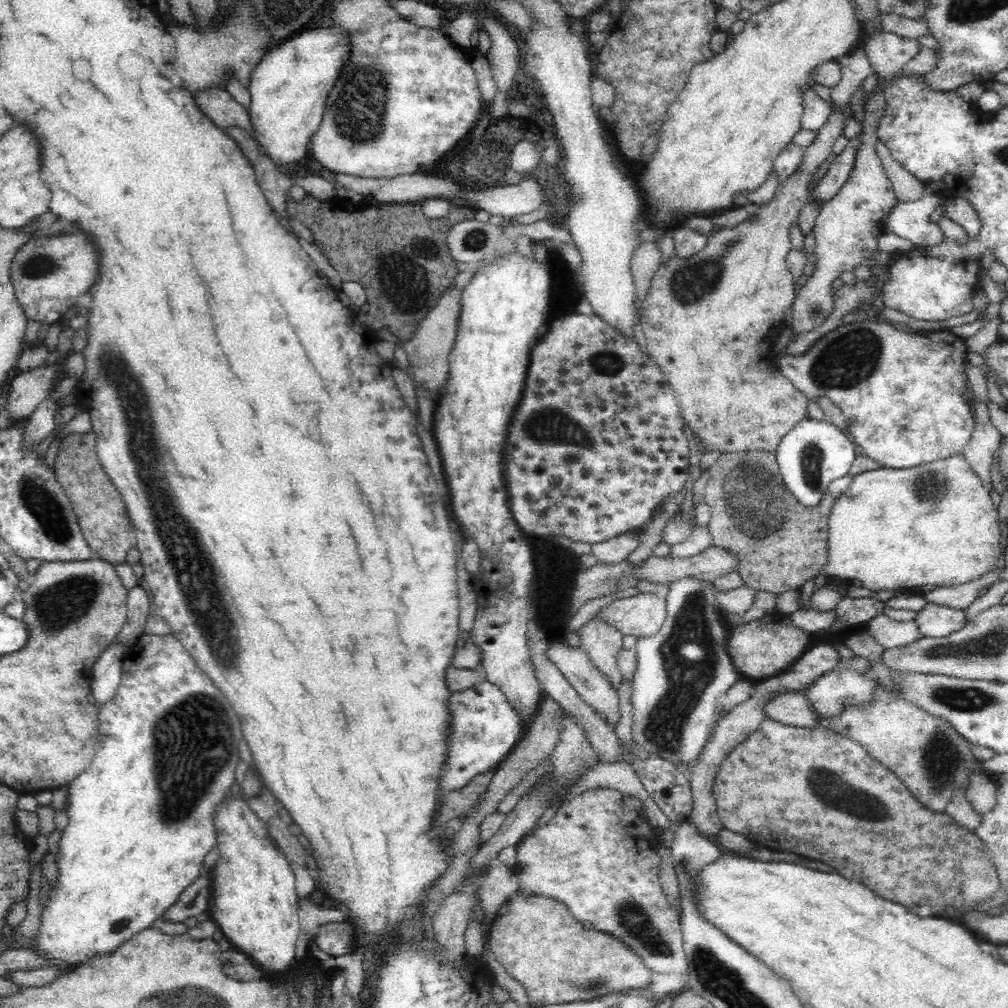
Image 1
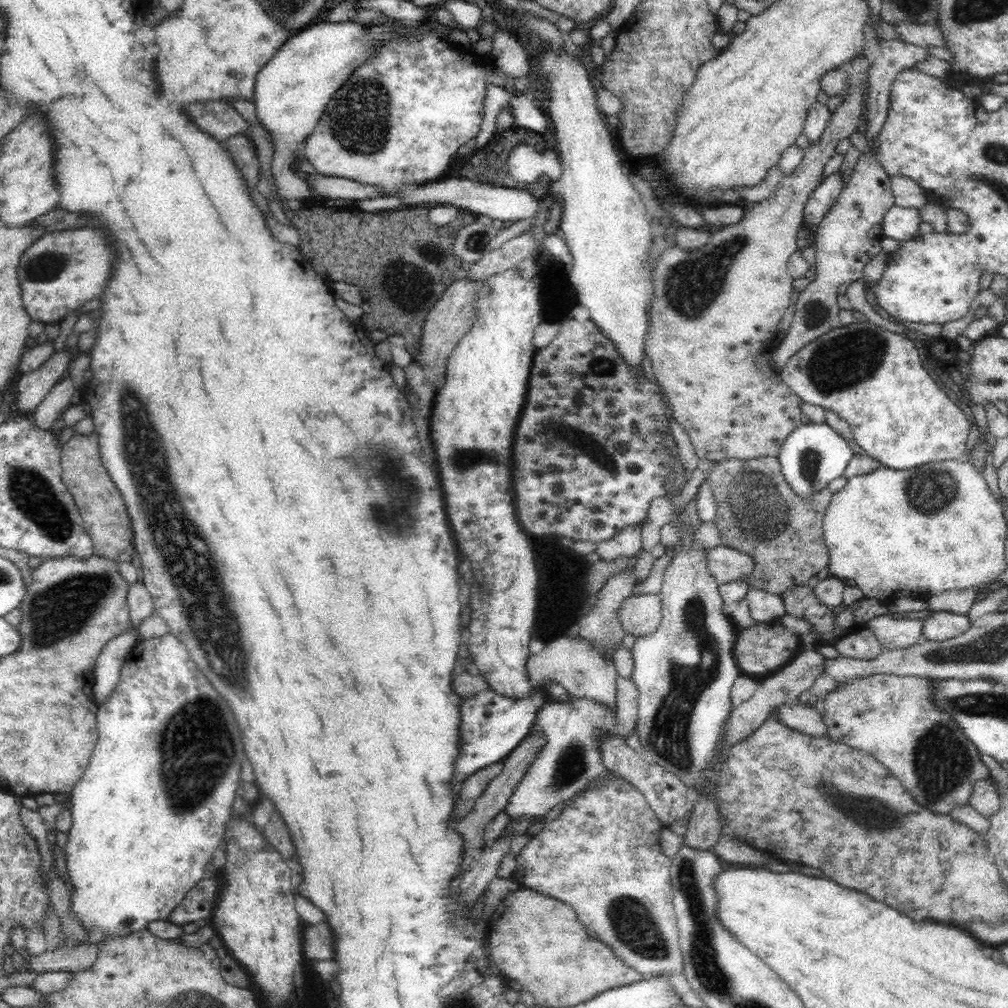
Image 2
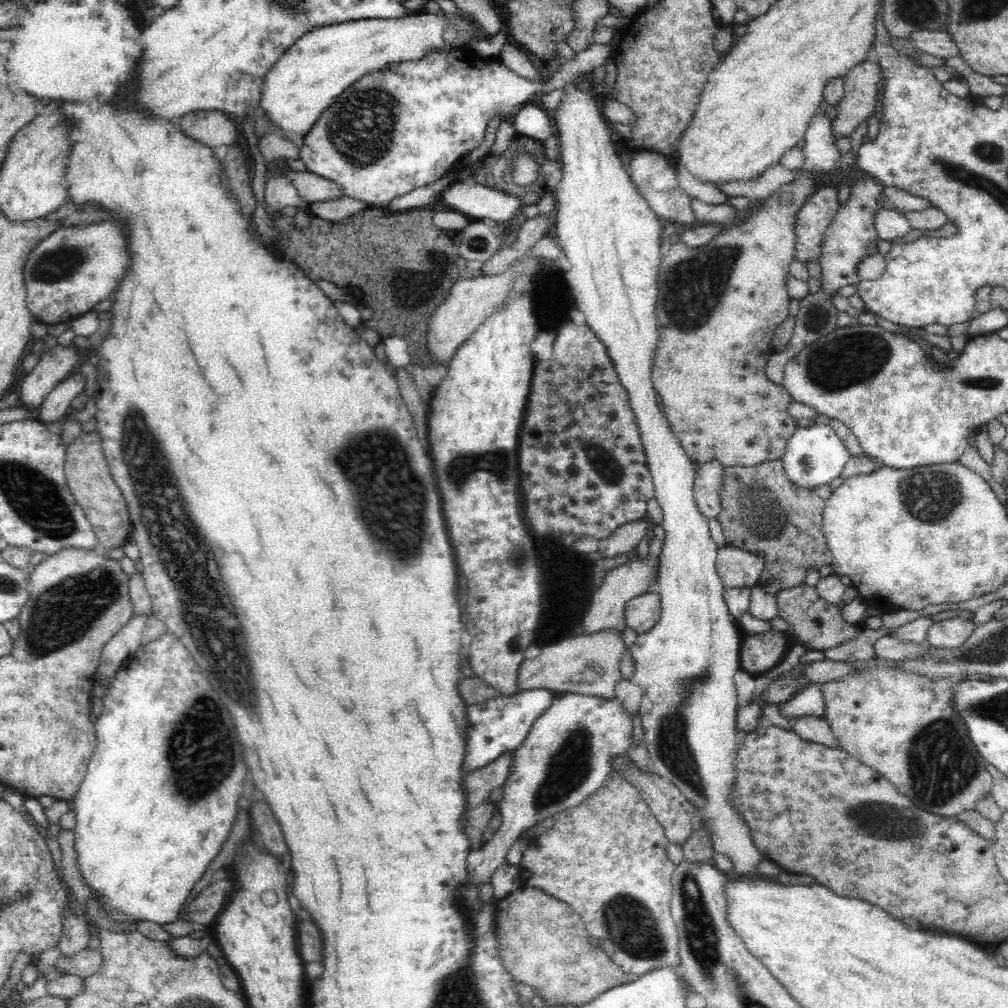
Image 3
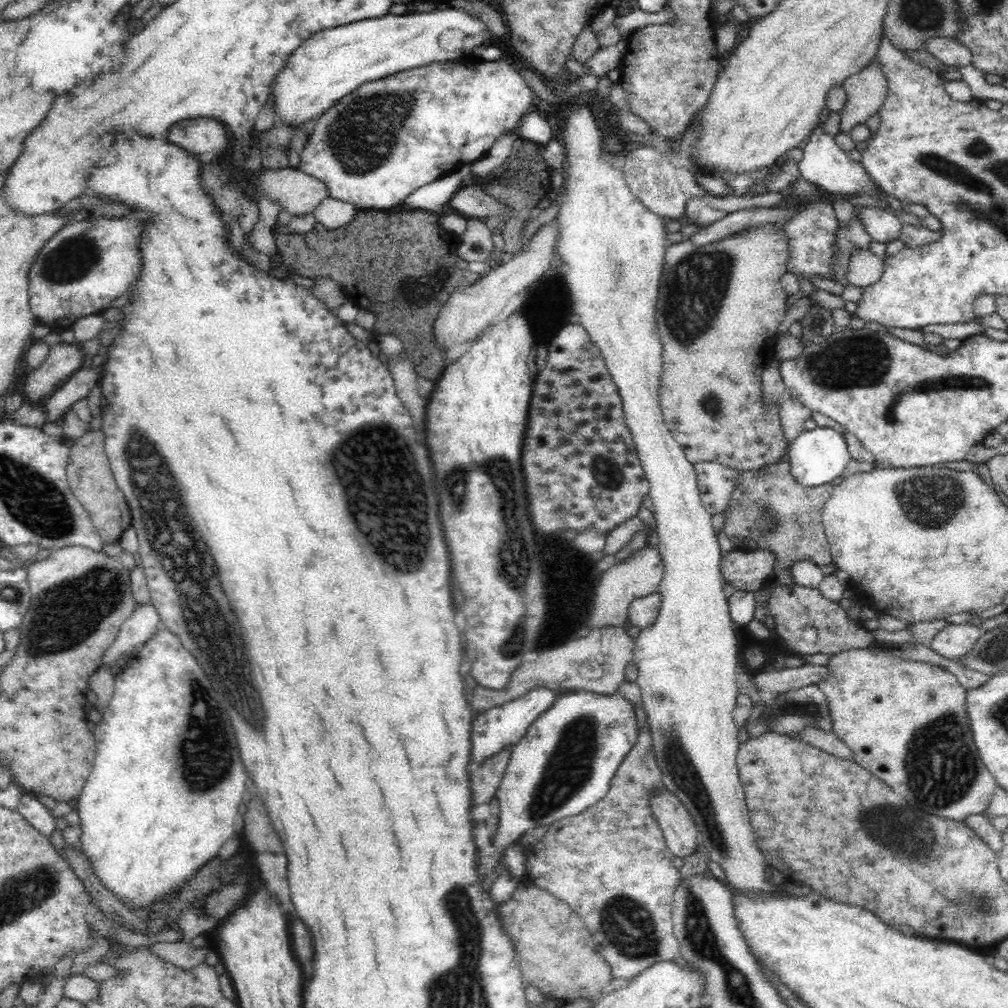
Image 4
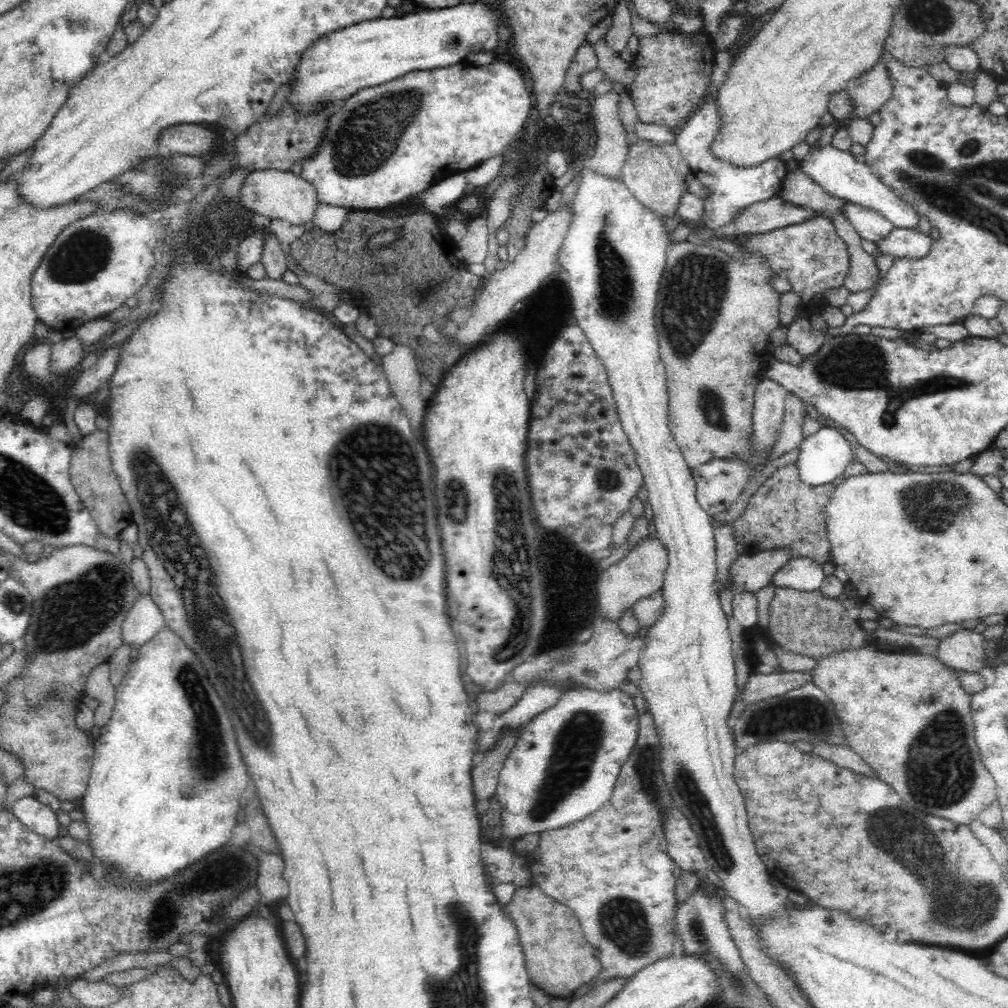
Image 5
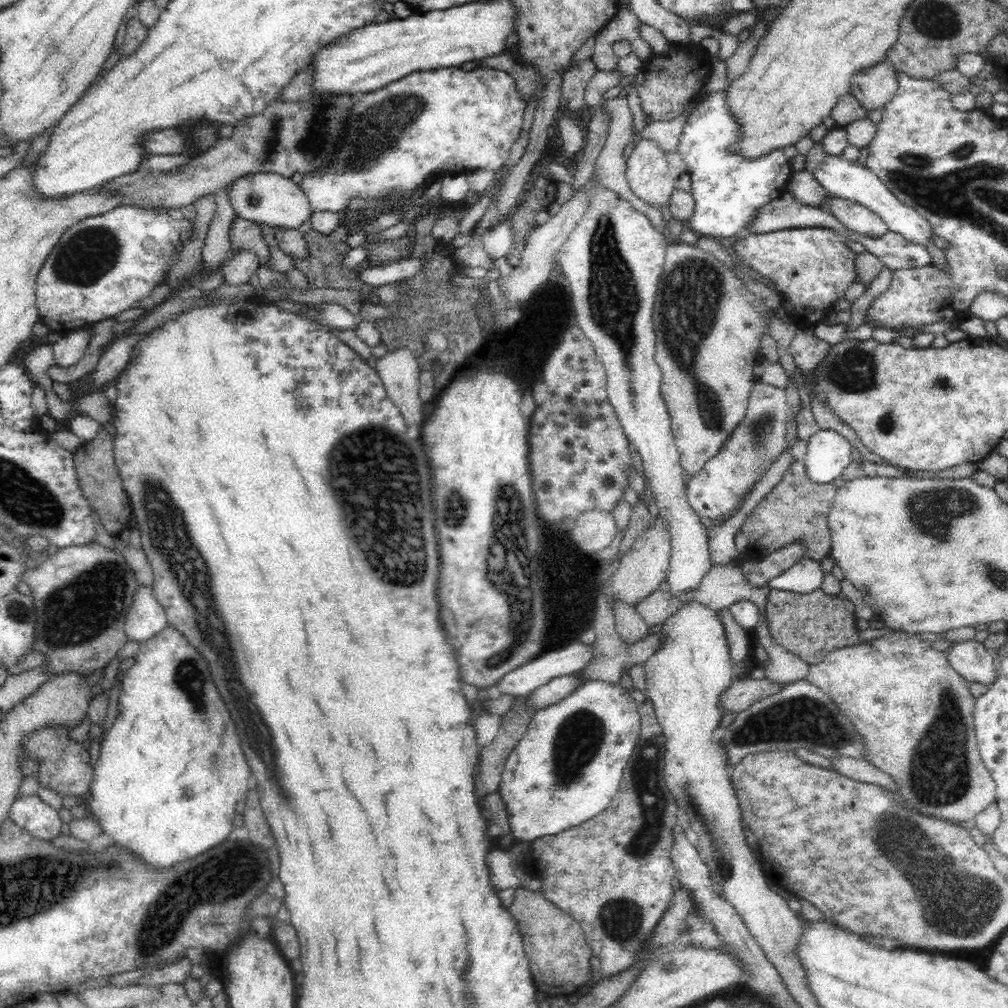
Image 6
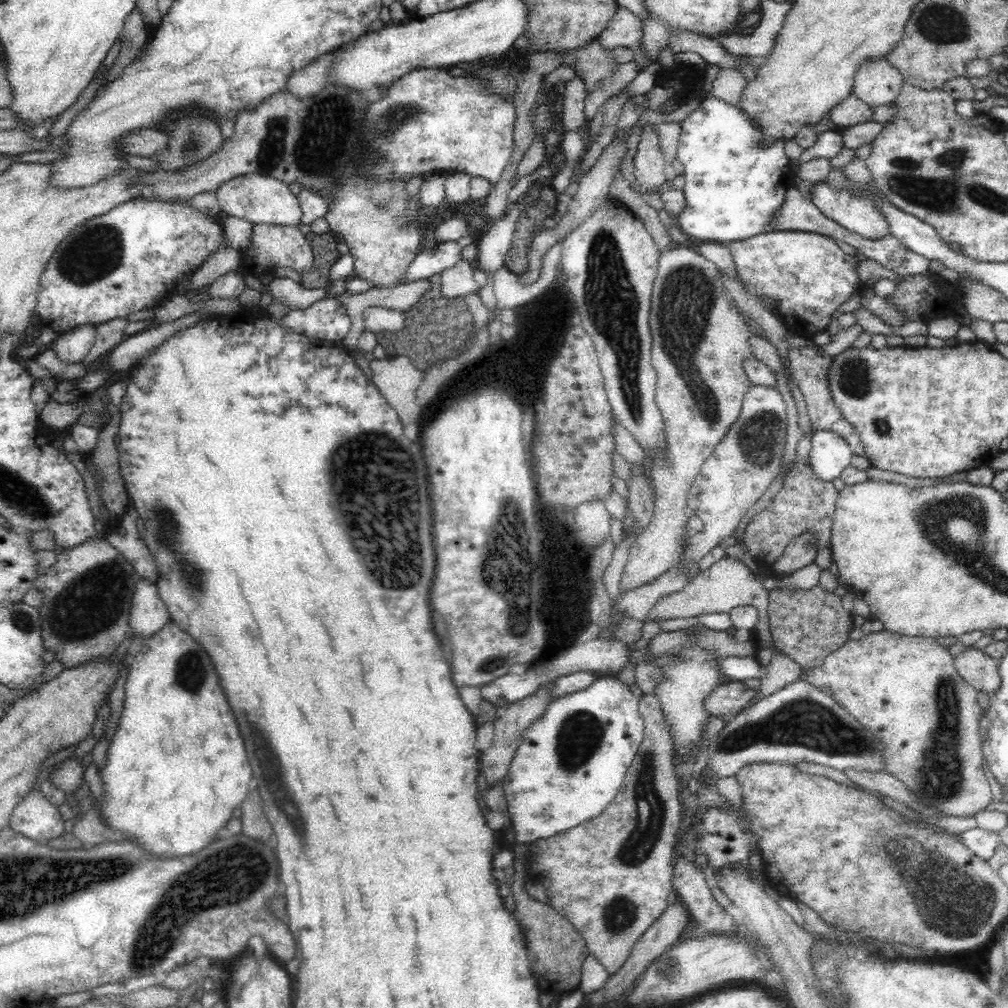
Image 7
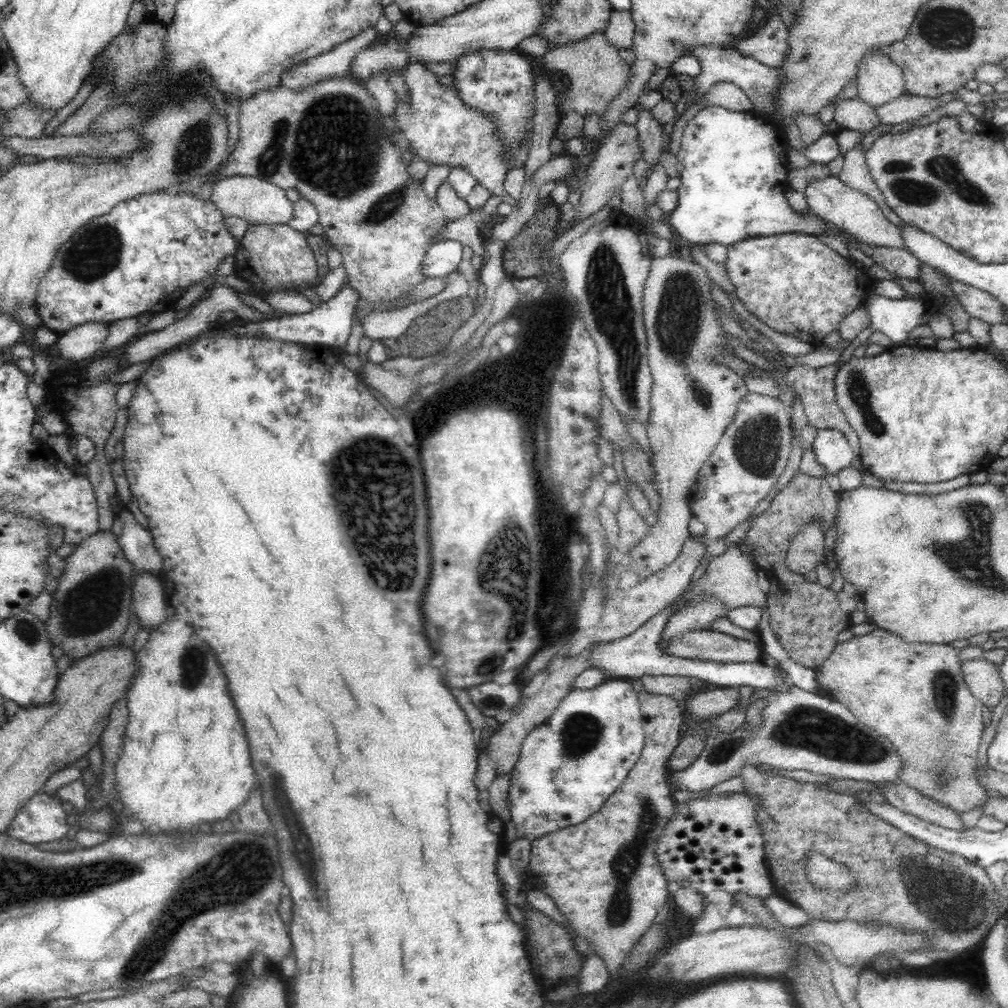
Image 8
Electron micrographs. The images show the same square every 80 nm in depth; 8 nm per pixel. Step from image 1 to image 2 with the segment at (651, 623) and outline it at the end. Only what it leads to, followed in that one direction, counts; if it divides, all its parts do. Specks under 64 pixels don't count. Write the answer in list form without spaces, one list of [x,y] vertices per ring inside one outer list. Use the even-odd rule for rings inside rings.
[[[660,594],[632,595],[619,604],[616,613],[624,630],[634,636],[648,636],[658,628],[662,618]]]

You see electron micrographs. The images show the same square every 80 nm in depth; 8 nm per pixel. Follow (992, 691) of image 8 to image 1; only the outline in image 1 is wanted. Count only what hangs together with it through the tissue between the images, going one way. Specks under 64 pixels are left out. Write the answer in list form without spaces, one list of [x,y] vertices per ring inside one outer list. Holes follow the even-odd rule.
[[[926,603],[915,616],[922,637],[942,638],[967,625],[964,611]]]

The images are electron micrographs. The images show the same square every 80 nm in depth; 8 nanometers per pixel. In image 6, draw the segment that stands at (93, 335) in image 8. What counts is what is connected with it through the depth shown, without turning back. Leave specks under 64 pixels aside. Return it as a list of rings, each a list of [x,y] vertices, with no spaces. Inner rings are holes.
[[[90,328],[62,334],[62,338],[51,344],[56,364],[62,368],[68,368],[80,362],[90,344],[91,336]]]

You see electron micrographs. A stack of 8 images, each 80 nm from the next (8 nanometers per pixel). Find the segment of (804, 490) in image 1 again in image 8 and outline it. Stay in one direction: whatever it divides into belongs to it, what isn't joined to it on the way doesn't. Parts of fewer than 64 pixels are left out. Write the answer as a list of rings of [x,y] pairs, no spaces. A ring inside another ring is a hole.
[[[837,428],[818,430],[812,446],[815,459],[824,468],[824,476],[827,473],[837,475],[838,471],[851,467],[856,456],[846,435]]]

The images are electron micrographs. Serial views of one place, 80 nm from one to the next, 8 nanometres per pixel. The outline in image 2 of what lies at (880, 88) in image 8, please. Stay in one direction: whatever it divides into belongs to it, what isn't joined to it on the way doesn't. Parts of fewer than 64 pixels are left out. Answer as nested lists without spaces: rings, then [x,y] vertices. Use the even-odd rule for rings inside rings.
[[[865,34],[862,47],[863,52],[860,57],[856,57],[851,62],[852,71],[845,74],[846,92],[844,98],[841,100],[841,104],[837,107],[836,112],[831,114],[830,122],[828,122],[828,126],[824,129],[821,141],[804,149],[805,156],[798,165],[798,168],[790,175],[786,175],[777,184],[773,195],[762,202],[753,204],[753,206],[743,214],[740,222],[729,227],[714,229],[711,232],[708,244],[705,246],[698,248],[696,251],[684,251],[677,245],[672,245],[662,252],[662,255],[660,255],[660,258],[655,264],[655,269],[653,270],[655,297],[651,301],[650,308],[647,309],[649,324],[647,325],[647,333],[645,336],[646,362],[649,363],[651,374],[657,377],[658,384],[661,384],[662,388],[665,389],[666,399],[669,400],[670,408],[672,409],[672,416],[688,435],[699,461],[712,461],[712,463],[718,464],[719,461],[724,460],[748,461],[760,457],[777,458],[783,441],[785,441],[786,437],[804,420],[800,409],[798,409],[801,403],[800,397],[795,395],[794,392],[786,386],[785,381],[776,375],[769,366],[771,354],[774,348],[776,348],[776,345],[773,343],[773,335],[777,329],[776,326],[778,326],[778,322],[782,320],[782,316],[784,316],[786,309],[790,306],[790,298],[792,298],[793,277],[790,276],[787,262],[794,252],[800,250],[797,246],[797,238],[799,228],[802,225],[802,212],[814,189],[818,188],[818,185],[823,181],[824,176],[822,172],[824,172],[824,166],[826,166],[828,160],[835,155],[835,148],[839,140],[850,138],[850,136],[858,130],[858,122],[860,122],[862,116],[864,116],[863,110],[867,109],[869,68],[871,68],[872,62],[880,56],[879,40],[880,39],[876,36],[866,36]]]

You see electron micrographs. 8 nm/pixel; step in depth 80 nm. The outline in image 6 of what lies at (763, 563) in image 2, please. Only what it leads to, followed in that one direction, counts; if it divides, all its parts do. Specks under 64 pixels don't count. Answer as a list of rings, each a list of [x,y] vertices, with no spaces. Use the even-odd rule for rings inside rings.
[[[795,461],[783,474],[782,480],[757,505],[741,527],[748,540],[748,548],[758,548],[758,558],[784,548],[785,545],[802,542],[807,547],[803,554],[819,561],[831,549],[830,516],[831,504],[837,488],[846,482],[840,477],[829,484],[815,484],[807,479],[806,464]]]

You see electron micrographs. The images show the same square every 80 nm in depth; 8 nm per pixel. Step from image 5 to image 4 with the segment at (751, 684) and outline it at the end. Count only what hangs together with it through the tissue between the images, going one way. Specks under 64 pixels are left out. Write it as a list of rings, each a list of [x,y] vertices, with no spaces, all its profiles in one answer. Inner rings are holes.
[[[800,665],[796,668],[779,669],[778,671],[765,671],[762,670],[754,674],[753,683],[758,692],[774,693],[776,695],[788,692],[792,689],[801,689],[808,685],[817,685],[822,678],[829,675],[829,669],[825,665]]]

